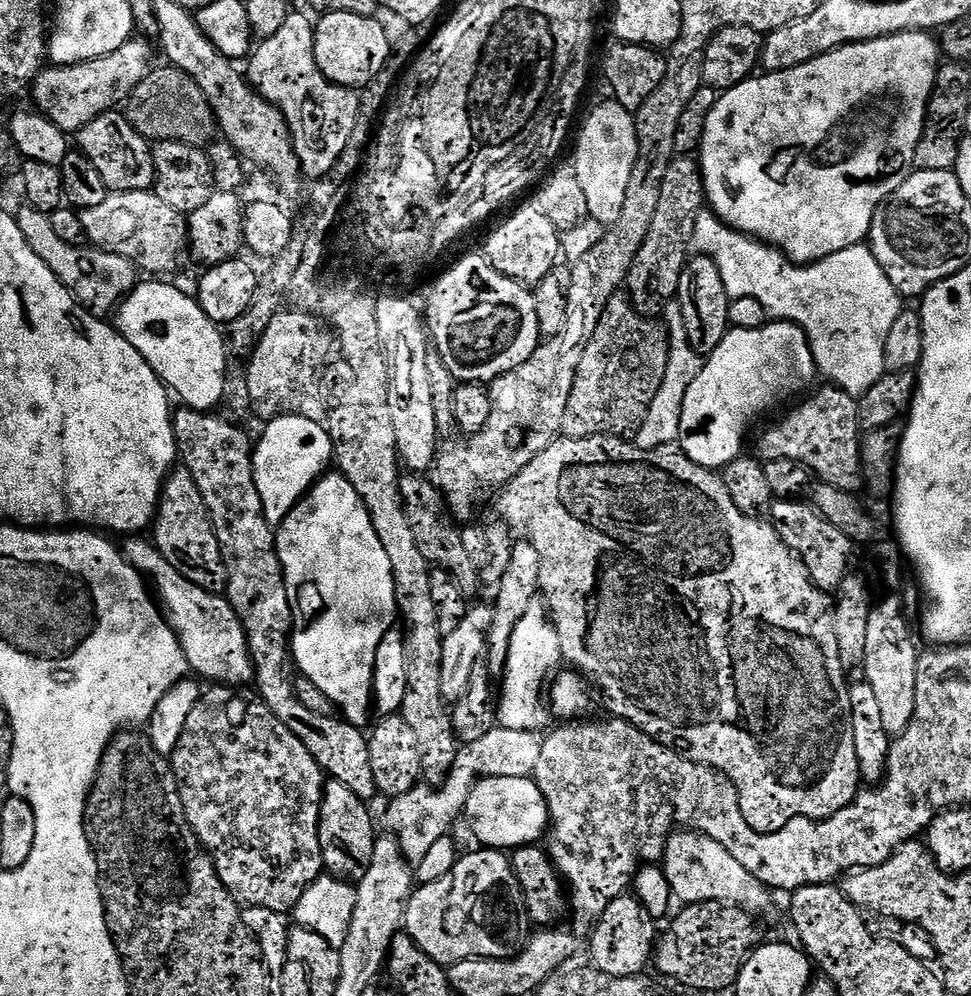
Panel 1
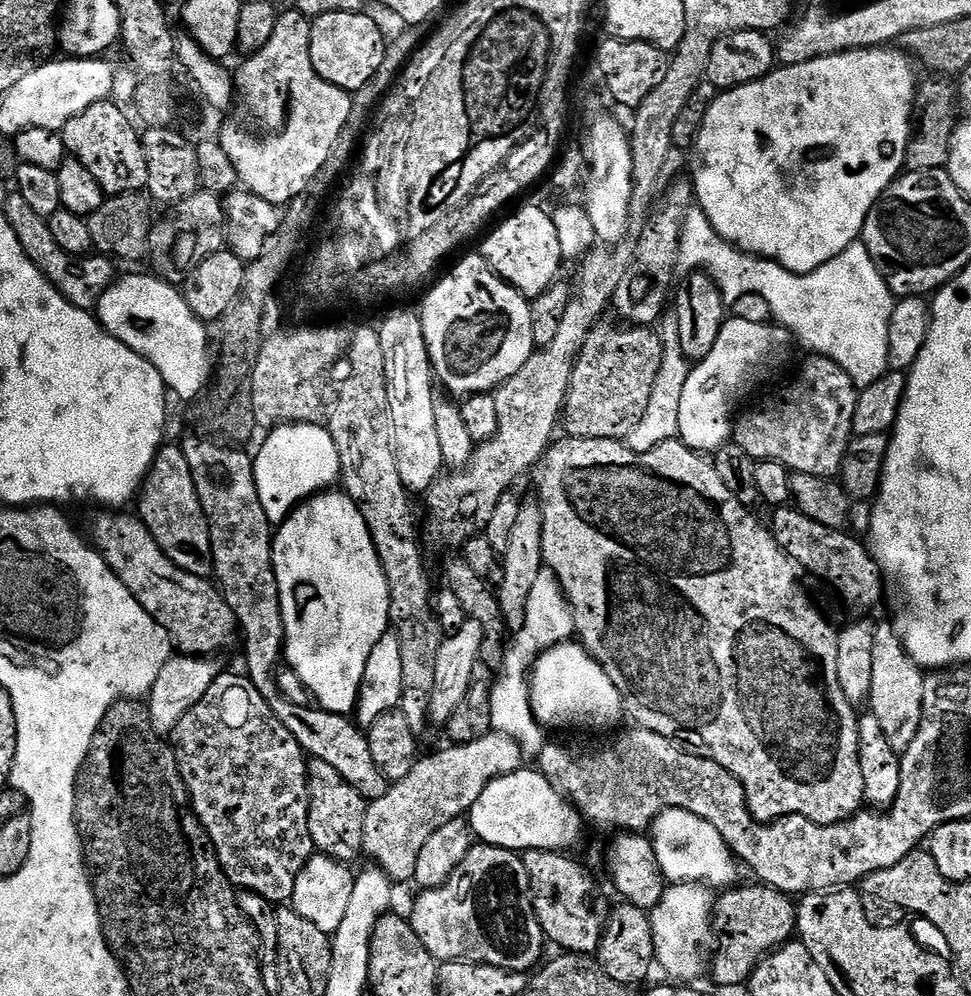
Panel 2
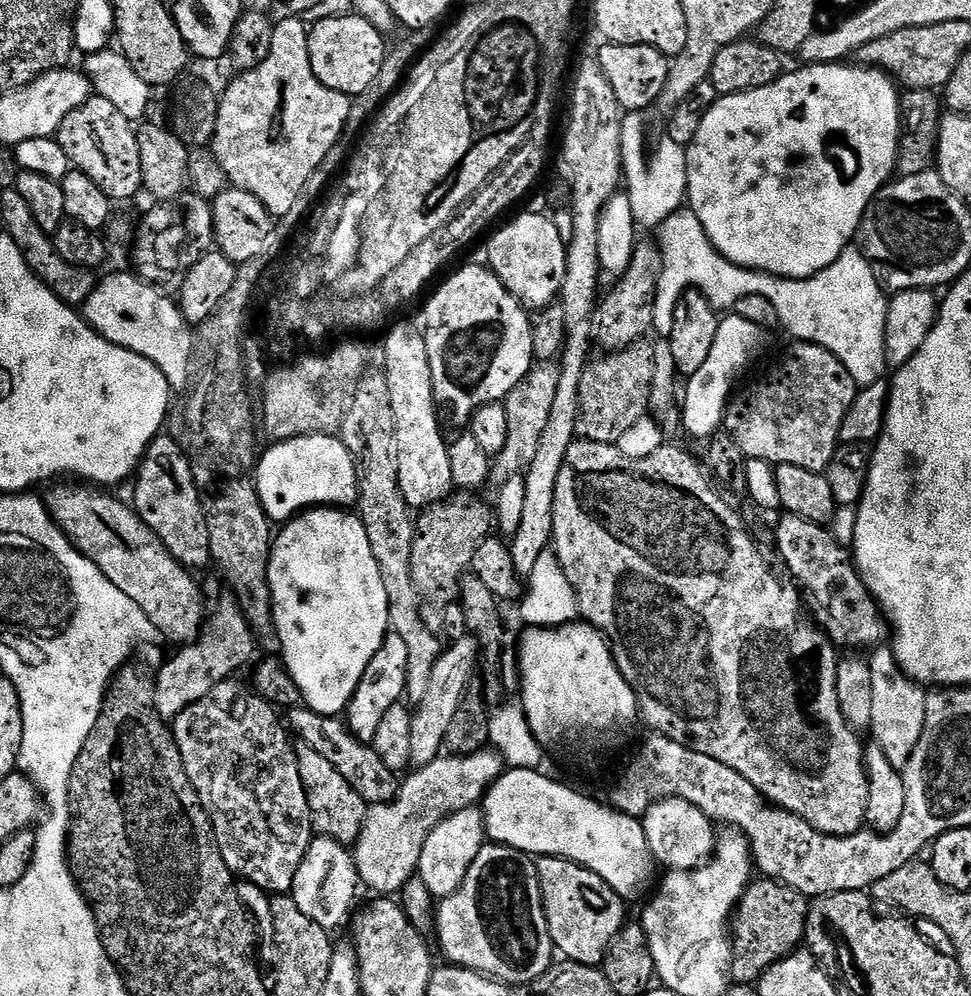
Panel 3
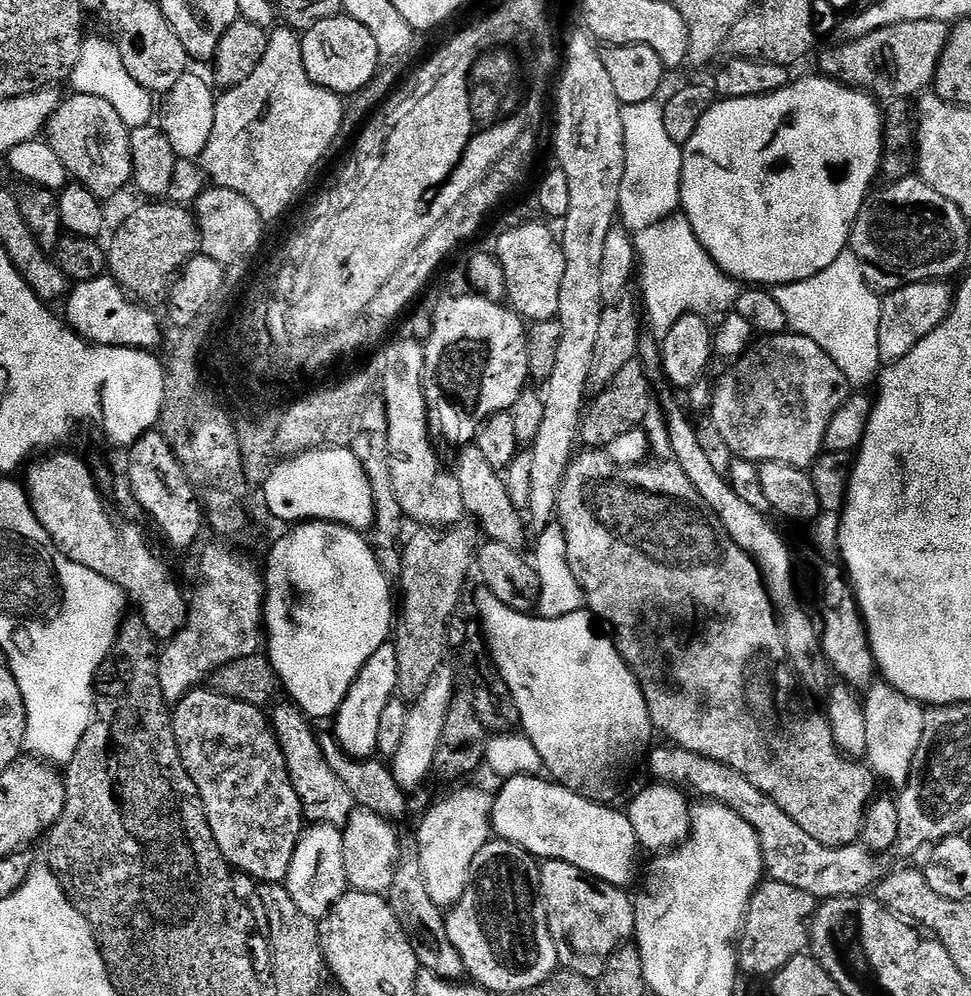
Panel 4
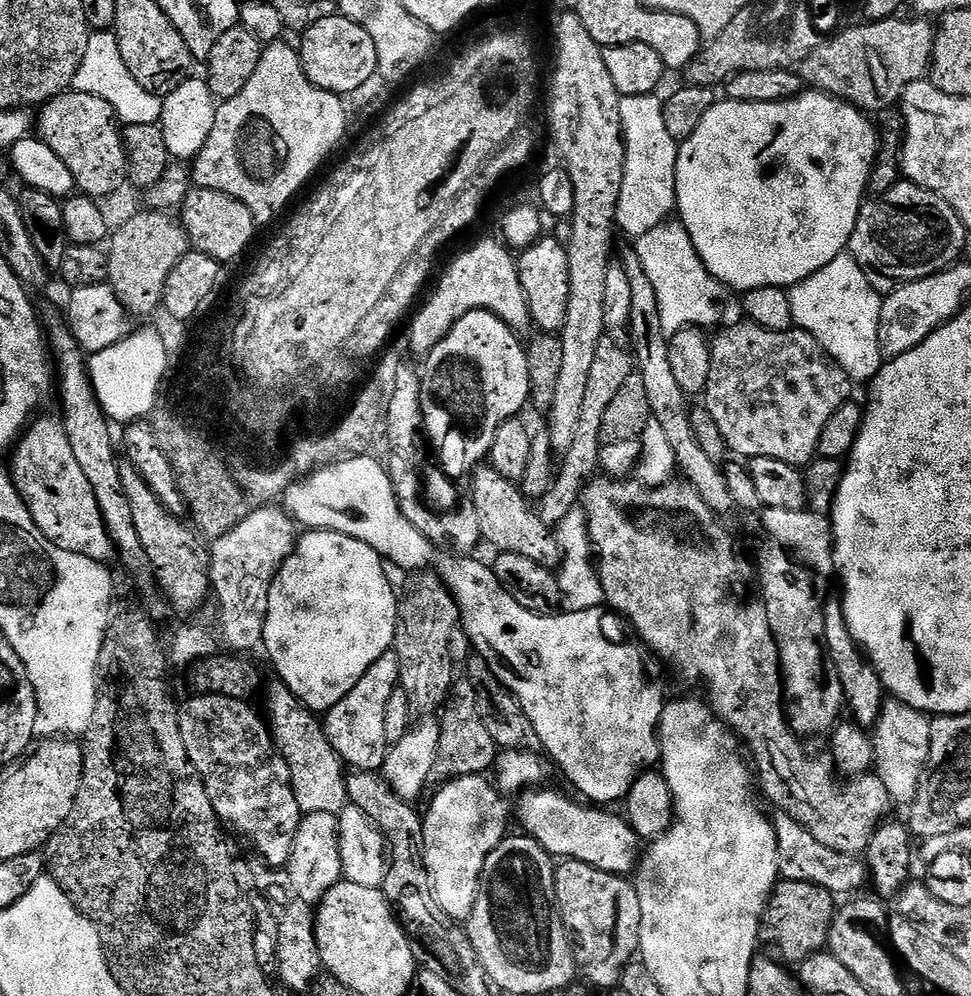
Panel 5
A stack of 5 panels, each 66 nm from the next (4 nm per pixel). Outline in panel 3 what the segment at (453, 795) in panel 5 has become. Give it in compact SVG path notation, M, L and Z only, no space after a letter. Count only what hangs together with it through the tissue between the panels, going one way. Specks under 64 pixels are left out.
M479 807L463 808L452 816L447 816L426 838L418 869L418 879L426 882L433 898L443 898L454 894L462 886L474 858L486 845L484 813Z

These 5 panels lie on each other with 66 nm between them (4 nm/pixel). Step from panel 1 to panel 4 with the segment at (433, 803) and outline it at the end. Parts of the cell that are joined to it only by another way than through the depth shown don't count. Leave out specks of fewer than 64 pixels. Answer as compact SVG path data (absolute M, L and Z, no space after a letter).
M353 807L348 823L343 825L346 872L349 885L358 892L387 895L402 862L397 825L368 808Z

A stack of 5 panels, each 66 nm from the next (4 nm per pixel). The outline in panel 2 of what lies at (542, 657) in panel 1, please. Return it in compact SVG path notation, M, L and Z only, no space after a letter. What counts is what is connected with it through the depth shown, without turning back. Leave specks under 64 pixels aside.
M545 566L538 578L534 581L534 587L530 590L530 602L526 602L524 611L524 624L515 629L513 638L507 645L504 653L504 667L495 677L492 693L490 694L490 714L492 715L492 731L500 732L519 744L520 751L525 757L539 757L540 751L545 746L545 729L541 727L532 713L531 694L529 692L529 679L533 664L546 650L550 650L556 644L562 644L573 639L576 623L572 617L572 608L564 592L560 589L560 583L556 574Z

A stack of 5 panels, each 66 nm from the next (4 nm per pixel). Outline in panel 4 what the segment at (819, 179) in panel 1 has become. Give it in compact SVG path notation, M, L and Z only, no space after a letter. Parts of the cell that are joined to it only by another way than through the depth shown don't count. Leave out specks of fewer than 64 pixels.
M815 74L793 79L791 84L782 90L754 98L721 99L712 105L711 110L698 122L694 138L683 144L684 162L682 182L680 183L680 208L683 215L694 226L694 232L704 248L714 258L720 269L748 286L779 286L793 284L799 280L814 278L830 262L838 258L849 247L852 238L852 227L862 210L865 200L873 191L872 183L881 175L882 161L886 151L886 120L882 115L877 97L859 88L850 88L830 76Z

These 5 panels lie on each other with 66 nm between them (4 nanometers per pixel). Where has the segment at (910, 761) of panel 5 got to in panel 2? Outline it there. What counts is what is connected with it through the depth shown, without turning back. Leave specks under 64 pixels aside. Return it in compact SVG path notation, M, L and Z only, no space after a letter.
M888 624L874 631L874 679L870 681L870 712L877 716L878 723L894 751L902 754L914 742L914 734L918 734L924 709L924 677L925 673L910 658L904 649L904 641L897 629Z

